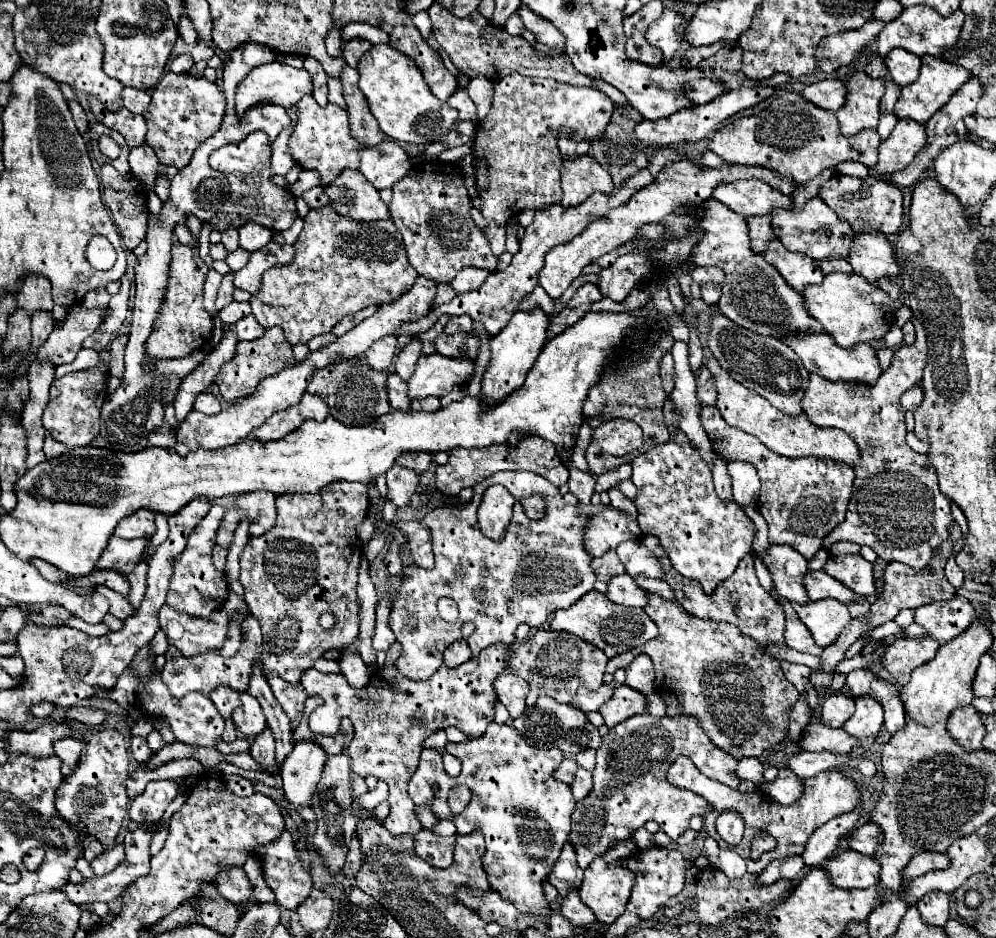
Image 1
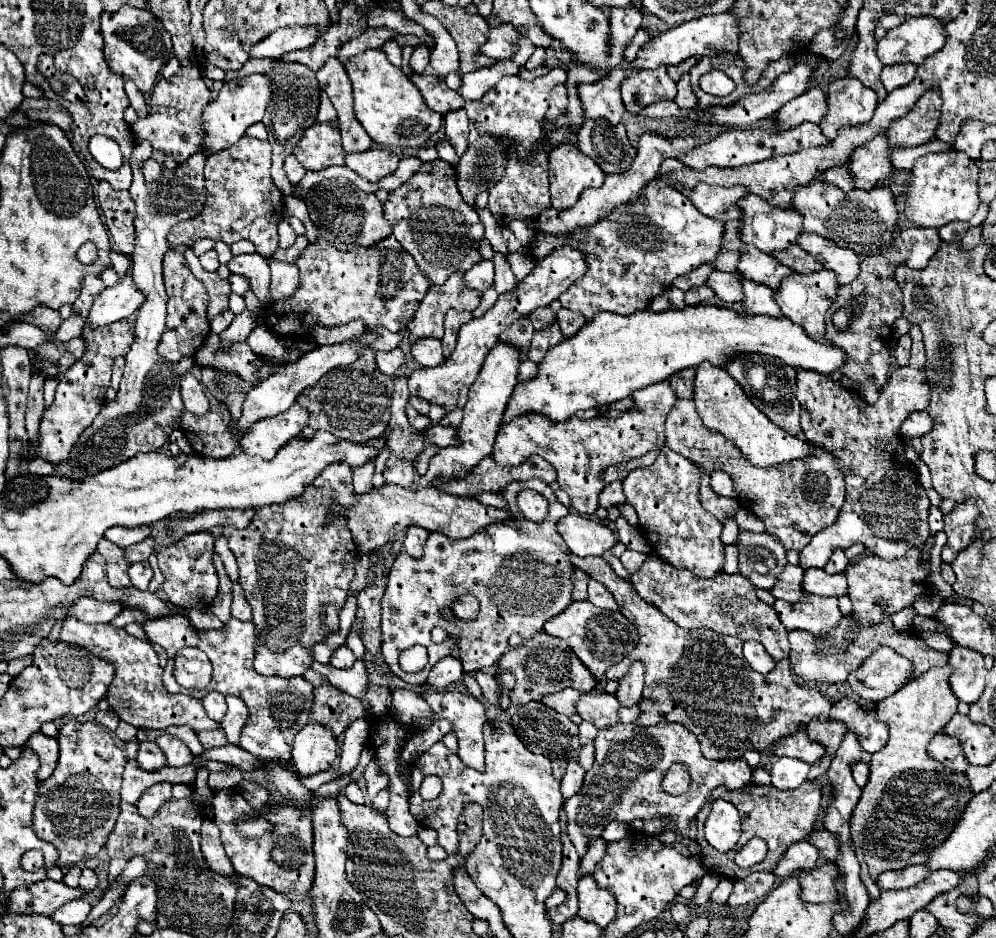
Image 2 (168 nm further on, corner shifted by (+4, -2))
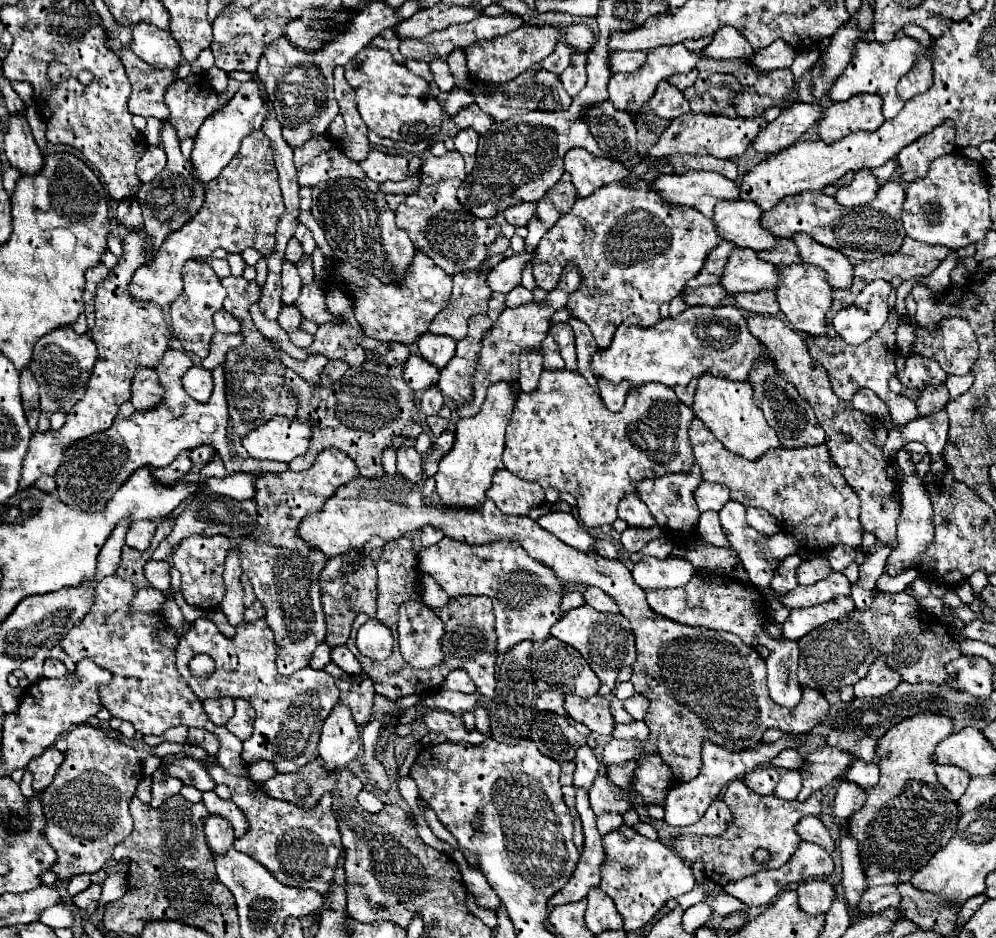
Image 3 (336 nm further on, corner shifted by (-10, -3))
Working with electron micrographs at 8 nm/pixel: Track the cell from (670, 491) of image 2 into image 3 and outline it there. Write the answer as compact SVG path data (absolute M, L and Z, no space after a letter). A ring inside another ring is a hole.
M694 464L690 474L670 474L656 480L642 480L642 484L638 484L638 496L650 508L658 526L668 530L678 530L678 532L694 532L700 516L694 500L694 490L698 488L700 482L702 482L700 470Z

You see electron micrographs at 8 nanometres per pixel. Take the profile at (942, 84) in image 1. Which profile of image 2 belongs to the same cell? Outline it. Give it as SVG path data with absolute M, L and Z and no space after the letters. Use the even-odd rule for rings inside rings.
M928 89L912 107L912 111L896 121L888 129L888 141L892 147L916 147L934 139L940 121L940 91Z

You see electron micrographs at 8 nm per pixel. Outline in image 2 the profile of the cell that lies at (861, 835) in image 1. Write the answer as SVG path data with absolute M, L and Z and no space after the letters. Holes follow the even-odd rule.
M816 829L816 831L812 833L812 837L808 837L808 841L818 847L820 855L822 855L826 861L834 861L836 855L840 855L840 837L838 837L838 835L832 835L830 831Z

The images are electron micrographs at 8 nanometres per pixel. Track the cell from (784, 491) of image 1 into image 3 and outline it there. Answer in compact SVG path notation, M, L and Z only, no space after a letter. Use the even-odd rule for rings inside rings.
M694 418L690 426L690 442L706 482L724 484L734 502L768 510L778 524L800 542L800 546L822 552L834 544L852 548L862 544L862 526L858 522L860 500L846 484L840 468L830 460L826 444L796 450L772 448L762 460L746 460L726 450L698 418Z

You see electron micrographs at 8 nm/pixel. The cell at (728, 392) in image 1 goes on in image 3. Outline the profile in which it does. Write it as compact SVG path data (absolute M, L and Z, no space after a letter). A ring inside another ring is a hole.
M702 374L698 380L698 388L694 394L692 404L694 416L704 422L706 428L734 454L740 454L748 460L758 460L766 450L778 448L778 436L774 434L774 428L768 426L766 418L754 404L752 386L748 380L744 382L732 382L726 378L714 378L712 374Z

